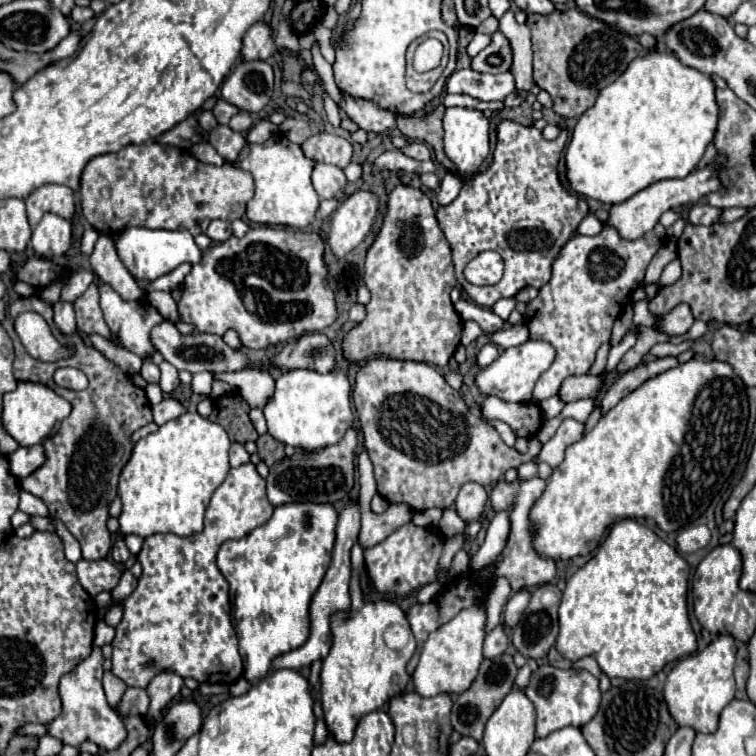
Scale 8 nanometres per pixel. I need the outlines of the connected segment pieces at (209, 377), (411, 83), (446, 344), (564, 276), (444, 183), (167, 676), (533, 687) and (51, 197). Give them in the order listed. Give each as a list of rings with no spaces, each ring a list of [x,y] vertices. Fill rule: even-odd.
[[[199,372],[199,374],[193,376],[191,388],[193,388],[195,394],[209,394],[211,384],[213,384],[213,374],[211,372]]]
[[[427,32],[427,34],[419,36],[419,38],[409,46],[409,50],[407,50],[407,88],[409,88],[411,92],[429,92],[431,86],[433,86],[433,84],[437,82],[437,78],[441,76],[443,68],[447,66],[447,60],[449,60],[449,44],[447,44],[447,36],[445,36],[443,32]],[[427,38],[437,38],[437,40],[441,40],[443,46],[445,46],[445,54],[443,54],[441,64],[439,64],[435,70],[425,72],[425,74],[419,74],[419,72],[413,70],[411,60],[413,60],[413,52],[415,52],[415,48],[417,48],[423,40],[427,40]]]
[[[397,186],[389,194],[383,228],[377,234],[373,246],[367,250],[365,286],[371,292],[371,300],[365,306],[367,316],[361,324],[351,328],[341,342],[345,360],[359,364],[369,356],[383,354],[387,358],[397,360],[417,360],[435,366],[447,366],[447,362],[451,360],[451,356],[459,346],[459,338],[463,332],[463,322],[449,298],[449,292],[453,290],[453,286],[457,286],[457,280],[453,272],[451,246],[437,224],[431,200],[419,188]]]
[[[657,224],[651,232],[643,234],[637,240],[625,240],[619,236],[619,232],[613,226],[605,226],[597,236],[575,236],[575,240],[571,240],[571,244],[567,244],[567,248],[563,248],[563,252],[559,254],[559,260],[555,260],[553,264],[553,278],[549,280],[547,286],[543,286],[537,294],[535,300],[531,300],[527,304],[527,312],[525,312],[525,324],[529,328],[529,338],[531,340],[545,340],[555,348],[555,362],[551,364],[549,370],[545,370],[533,390],[533,398],[537,400],[545,400],[557,394],[559,384],[575,374],[585,374],[587,368],[593,364],[595,360],[595,352],[599,350],[601,344],[605,344],[611,336],[611,328],[613,322],[617,320],[617,316],[623,312],[625,304],[629,302],[629,296],[635,288],[635,284],[639,284],[643,280],[645,268],[651,262],[653,254],[659,250],[659,246],[663,244],[665,234],[657,232],[661,226]]]
[[[447,172],[445,178],[441,180],[441,188],[439,188],[439,194],[437,194],[439,204],[441,204],[441,206],[443,206],[443,204],[449,204],[449,202],[459,194],[461,186],[463,186],[463,184],[461,184],[461,178],[459,178],[457,174]]]
[[[163,670],[159,672],[147,686],[149,698],[151,698],[151,706],[149,706],[149,714],[147,718],[153,722],[161,710],[179,696],[179,690],[183,686],[183,678],[179,674],[175,674],[173,670]]]
[[[541,664],[535,672],[533,682],[525,688],[527,698],[535,704],[537,710],[537,738],[545,738],[547,734],[561,730],[565,726],[583,726],[587,724],[595,712],[599,710],[601,692],[599,680],[587,670],[561,670],[551,664]]]
[[[47,184],[47,186],[33,190],[25,198],[25,204],[27,204],[29,224],[31,224],[31,228],[35,228],[45,212],[53,212],[53,214],[59,214],[59,216],[71,220],[71,216],[75,212],[75,194],[69,186]]]

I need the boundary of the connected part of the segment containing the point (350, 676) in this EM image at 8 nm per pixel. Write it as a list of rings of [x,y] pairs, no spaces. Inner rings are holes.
[[[361,572],[359,588],[351,588],[351,580],[349,583],[351,610],[335,612],[331,616],[333,644],[321,666],[321,704],[325,724],[339,742],[351,742],[355,724],[361,716],[383,708],[391,698],[399,696],[407,688],[409,674],[405,666],[415,652],[415,638],[411,638],[401,650],[385,646],[383,630],[391,624],[407,624],[407,616],[399,604],[391,600],[366,600],[359,591],[360,575]]]

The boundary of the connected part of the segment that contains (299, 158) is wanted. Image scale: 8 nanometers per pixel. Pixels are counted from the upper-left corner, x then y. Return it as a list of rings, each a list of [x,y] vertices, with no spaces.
[[[281,132],[261,144],[249,144],[245,158],[235,162],[237,168],[251,172],[255,180],[255,196],[247,204],[247,218],[257,224],[279,224],[291,228],[307,228],[315,220],[319,196],[311,184],[315,162],[307,158],[299,144],[289,142]]]

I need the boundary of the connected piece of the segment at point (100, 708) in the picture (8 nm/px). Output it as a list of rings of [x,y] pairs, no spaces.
[[[95,646],[89,658],[85,658],[73,672],[69,672],[61,678],[59,694],[63,700],[63,712],[59,718],[55,718],[49,724],[47,734],[55,736],[63,744],[71,744],[71,746],[79,746],[85,740],[91,740],[103,750],[117,750],[125,742],[127,728],[125,728],[121,716],[107,704],[101,678],[103,678],[103,654],[101,654],[101,648]]]

